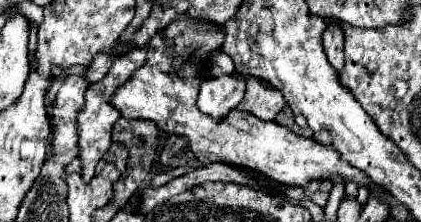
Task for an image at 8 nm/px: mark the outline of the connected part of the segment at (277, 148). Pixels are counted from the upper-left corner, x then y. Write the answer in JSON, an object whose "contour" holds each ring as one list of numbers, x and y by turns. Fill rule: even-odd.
{"contour":[[190,18,176,20,162,28,150,40,150,58,146,66,142,66,142,70,138,70,130,82,116,90,114,108,118,108,124,118,154,120,164,132,186,136,190,140,190,150,202,164,228,162,234,166,246,166,274,182,284,182,288,186,306,186,312,178,332,176,340,176,344,182,354,180,356,184,370,182,370,178,366,178,366,174,362,174,358,168,342,162,334,146,324,146,314,138,296,136,290,128,280,126,278,122,264,122,238,108,232,108,220,120,200,112,196,98,202,78,198,78,196,66,204,64,212,52,220,50,224,38,224,26,194,22]]}

